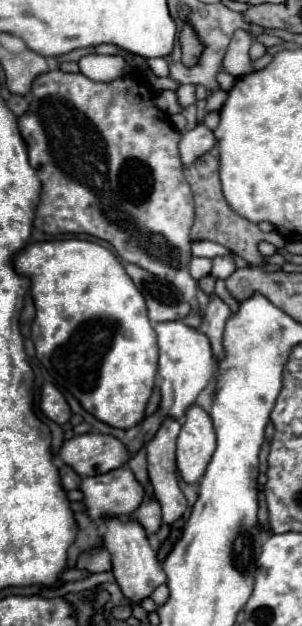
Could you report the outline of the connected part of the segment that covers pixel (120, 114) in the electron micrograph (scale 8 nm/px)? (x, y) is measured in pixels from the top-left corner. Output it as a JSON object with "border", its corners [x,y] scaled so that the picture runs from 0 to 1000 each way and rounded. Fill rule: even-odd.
{"border":[[[172,112],[113,128],[99,173],[60,188],[60,201],[93,233],[99,265],[139,291],[139,323],[119,335],[113,364],[152,374],[298,374],[364,387],[411,419],[470,425],[497,438],[589,457],[642,492],[609,514],[662,521],[649,447],[623,435],[642,319],[589,252],[596,214],[556,185],[510,169],[503,147],[444,125],[391,125],[344,134],[278,118]]]}

